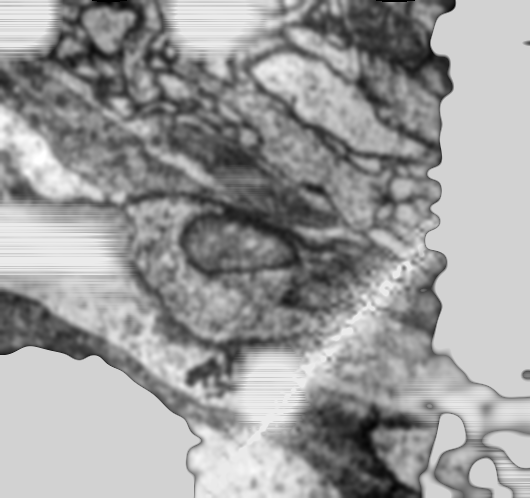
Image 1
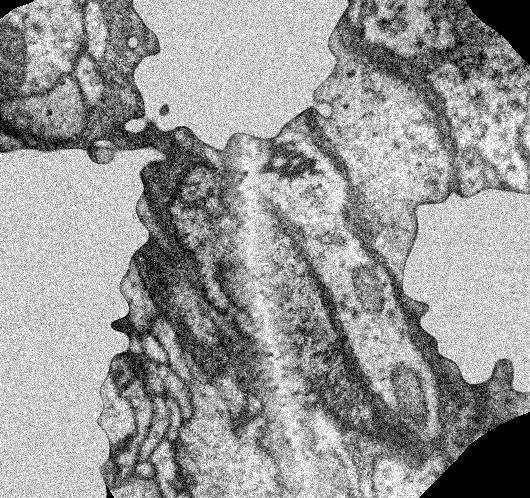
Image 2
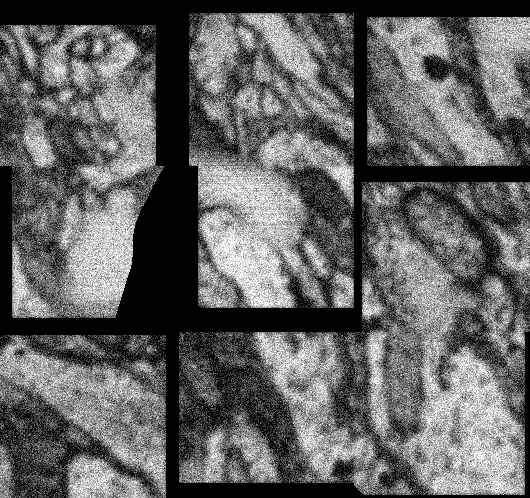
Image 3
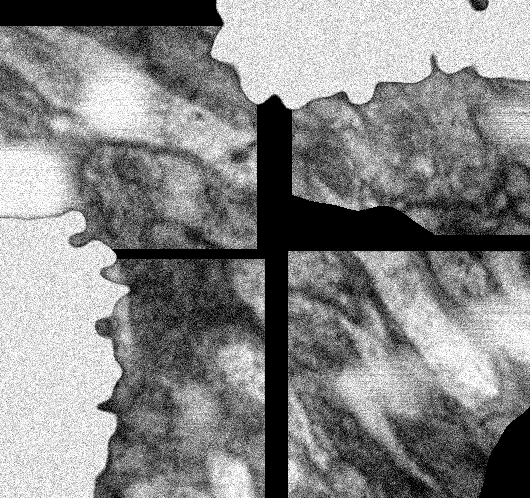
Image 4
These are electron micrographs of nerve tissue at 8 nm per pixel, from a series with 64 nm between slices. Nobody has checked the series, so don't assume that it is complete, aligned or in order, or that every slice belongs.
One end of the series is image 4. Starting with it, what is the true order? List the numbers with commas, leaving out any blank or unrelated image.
4, 3, 1, 2

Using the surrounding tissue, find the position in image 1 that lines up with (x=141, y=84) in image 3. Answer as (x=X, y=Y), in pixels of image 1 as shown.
(x=234, y=69)

